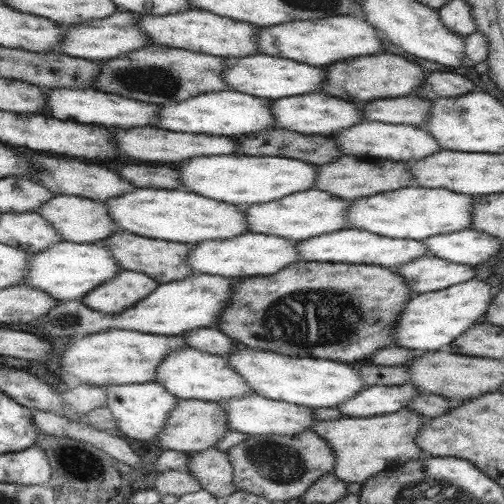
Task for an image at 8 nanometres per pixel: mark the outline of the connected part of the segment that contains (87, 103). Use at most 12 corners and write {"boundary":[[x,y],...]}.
{"boundary":[[46,89],[53,118],[151,126],[159,105],[91,89]]}

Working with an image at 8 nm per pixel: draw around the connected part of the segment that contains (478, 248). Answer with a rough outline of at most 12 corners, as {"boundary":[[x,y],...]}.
{"boundary":[[473,229],[433,235],[429,256],[467,266],[501,248],[495,236]]}

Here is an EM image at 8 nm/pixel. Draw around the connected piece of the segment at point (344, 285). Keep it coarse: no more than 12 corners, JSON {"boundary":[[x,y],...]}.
{"boundary":[[293,262],[239,280],[214,328],[357,365],[394,344],[392,269]]}

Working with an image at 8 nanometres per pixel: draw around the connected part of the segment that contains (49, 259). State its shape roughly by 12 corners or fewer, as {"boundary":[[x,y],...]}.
{"boundary":[[61,241],[32,255],[24,284],[82,301],[121,264],[107,246]]}

